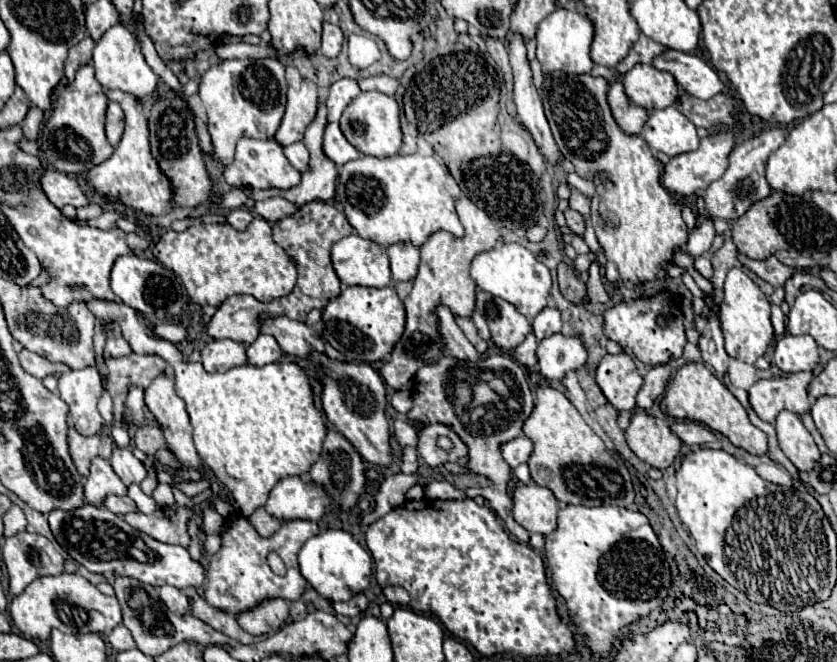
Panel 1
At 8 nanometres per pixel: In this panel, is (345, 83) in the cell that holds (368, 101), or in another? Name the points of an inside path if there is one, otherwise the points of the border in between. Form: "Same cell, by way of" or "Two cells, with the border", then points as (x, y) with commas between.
Two cells, with the border (339, 123), (346, 106), (354, 98), (357, 98), (361, 91)

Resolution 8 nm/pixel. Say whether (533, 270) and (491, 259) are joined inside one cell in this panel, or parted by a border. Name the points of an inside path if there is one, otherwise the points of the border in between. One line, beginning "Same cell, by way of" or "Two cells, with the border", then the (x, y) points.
Same cell, by way of (510, 268)

